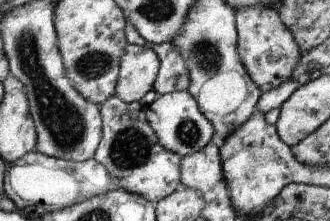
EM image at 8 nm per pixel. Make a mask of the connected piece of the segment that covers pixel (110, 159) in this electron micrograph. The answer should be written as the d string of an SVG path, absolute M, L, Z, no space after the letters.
M116 94L100 105L103 119L103 138L96 160L111 172L115 186L158 203L182 186L182 162L179 154L167 150L157 139L157 134L146 113L147 107L138 101L128 103Z

